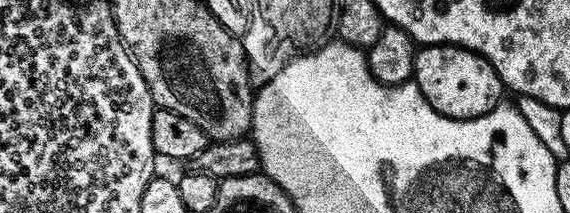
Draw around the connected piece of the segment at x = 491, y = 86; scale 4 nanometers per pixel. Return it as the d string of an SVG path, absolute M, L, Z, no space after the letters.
M425 45L415 55L414 83L423 98L441 115L458 121L474 121L491 113L504 100L503 80L486 59L458 45Z

